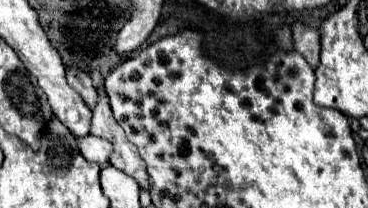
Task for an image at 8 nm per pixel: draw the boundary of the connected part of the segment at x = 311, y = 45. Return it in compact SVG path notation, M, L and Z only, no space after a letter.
M295 23L295 27L293 27L293 47L297 47L295 51L299 51L301 55L305 55L311 69L317 69L319 51L321 51L319 31L317 29L305 27L303 23Z

